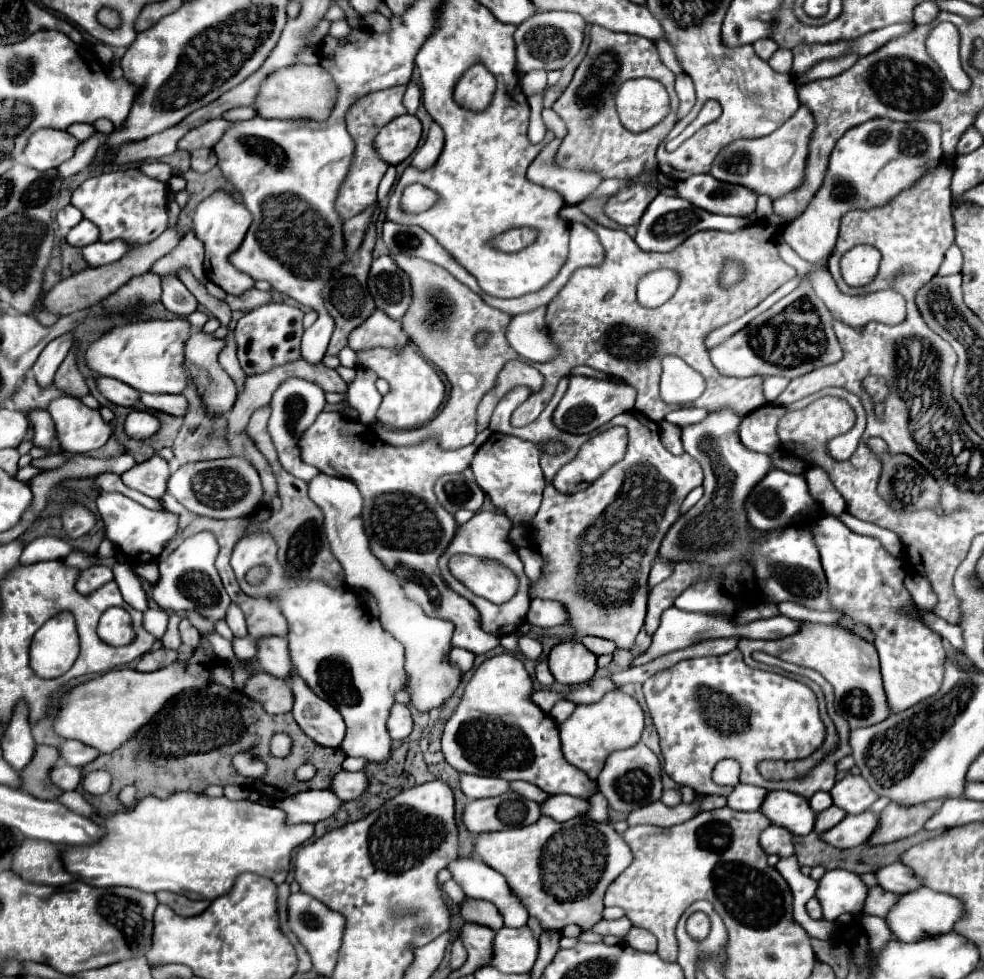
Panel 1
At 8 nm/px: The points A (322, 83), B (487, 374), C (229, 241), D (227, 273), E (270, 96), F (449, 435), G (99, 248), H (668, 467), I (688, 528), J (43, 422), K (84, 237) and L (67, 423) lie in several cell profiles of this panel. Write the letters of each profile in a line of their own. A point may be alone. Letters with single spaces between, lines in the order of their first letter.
A E
B F
C D
G
H
I
J
K
L

